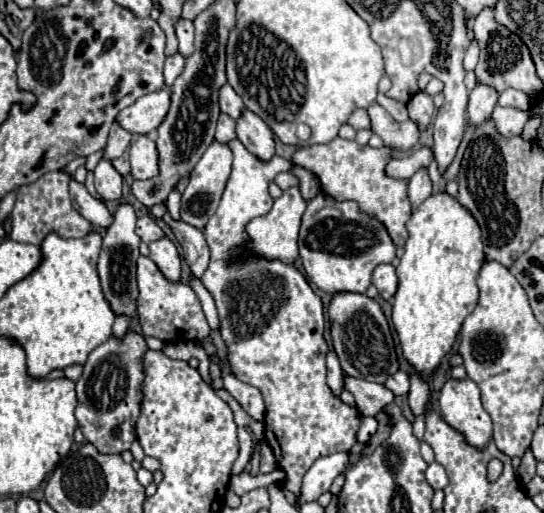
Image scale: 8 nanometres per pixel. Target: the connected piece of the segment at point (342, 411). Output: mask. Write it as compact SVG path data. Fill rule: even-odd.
M238 139L230 141L228 147L230 147L232 153L234 153L232 175L230 175L228 185L226 185L226 189L224 189L224 195L222 195L222 199L220 199L220 207L216 209L216 213L210 217L210 221L208 221L206 227L204 227L204 235L206 235L208 247L210 247L210 251L212 251L212 259L210 259L210 265L208 265L206 273L202 275L202 283L204 283L204 287L210 291L210 295L212 295L214 301L216 301L216 309L218 309L218 317L220 317L220 333L222 333L222 339L224 339L224 343L226 343L226 347L228 347L228 365L230 365L232 375L234 375L236 379L248 383L248 385L258 387L260 393L262 393L262 397L264 397L264 403L266 403L264 437L266 437L266 443L268 443L268 445L272 447L272 451L274 451L274 457L276 457L278 467L286 473L286 479L282 481L282 487L284 487L286 491L294 493L294 497L296 497L296 495L300 495L300 483L302 483L306 471L312 467L312 463L314 463L316 459L326 457L326 455L332 455L332 453L338 453L338 451L350 451L350 449L356 445L356 431L360 429L360 419L362 419L362 415L360 415L360 411L356 411L356 407L346 405L338 395L332 395L332 389L330 389L328 383L326 383L326 351L328 351L328 343L326 343L326 339L324 339L324 305L322 305L322 299L314 293L314 289L312 289L312 285L308 283L308 279L306 279L292 263L280 263L280 259L264 259L262 255L250 253L248 247L246 247L246 243L248 243L246 225L248 225L252 219L256 219L256 217L260 217L260 215L266 215L266 213L272 209L272 203L274 203L274 201L272 201L270 193L268 193L268 183L270 183L278 173L282 173L282 171L292 171L294 163L288 161L288 159L282 159L282 157L278 157L278 155L274 155L268 163L262 163L258 157L254 157L252 153L248 153L248 151L244 149L244 145L242 145Z

